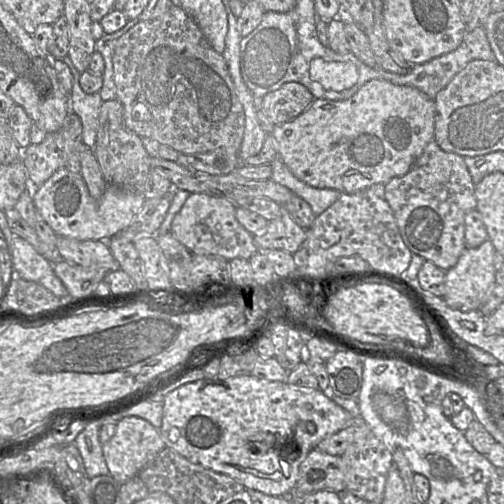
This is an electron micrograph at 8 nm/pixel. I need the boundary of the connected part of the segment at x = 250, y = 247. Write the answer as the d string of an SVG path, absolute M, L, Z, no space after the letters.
M204 193L190 194L173 218L171 233L192 254L218 255L227 260L249 260L259 249L254 243L253 235L236 219L236 209L234 202L226 198Z

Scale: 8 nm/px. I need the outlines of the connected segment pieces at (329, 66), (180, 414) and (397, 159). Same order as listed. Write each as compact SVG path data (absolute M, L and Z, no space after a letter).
M321 58L311 61L309 75L324 89L337 92L352 87L358 79L357 67L353 63L330 62Z
M242 374L222 380L202 379L189 382L168 393L163 400L163 415L159 431L165 446L176 451L190 462L200 464L205 468L230 476L242 484L245 490L252 489L266 495L283 497L289 494L290 490L297 483L300 463L305 456L315 449L323 439L348 427L352 419L353 417L346 410L337 405L330 397L318 388L303 388L289 384L286 381L268 381L249 374Z
M373 79L348 99L315 99L297 118L275 125L273 137L278 144L278 156L298 179L315 188L355 193L405 175L434 139L435 116L434 100L420 90Z

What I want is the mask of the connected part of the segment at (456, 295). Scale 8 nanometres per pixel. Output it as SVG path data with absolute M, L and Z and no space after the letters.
M490 240L463 251L456 265L446 271L443 300L448 307L462 312L479 310L495 283L495 254L495 248Z

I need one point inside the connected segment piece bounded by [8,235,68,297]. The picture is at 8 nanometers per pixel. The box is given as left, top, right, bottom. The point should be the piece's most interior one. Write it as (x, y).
(28, 264)

